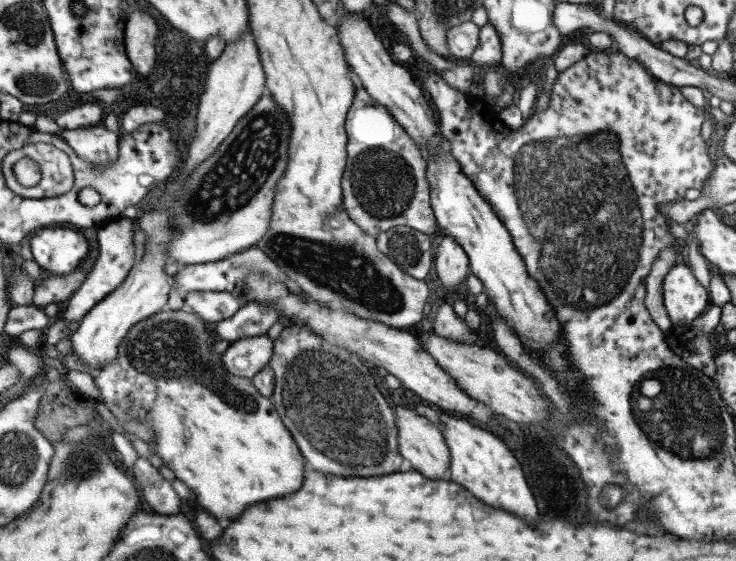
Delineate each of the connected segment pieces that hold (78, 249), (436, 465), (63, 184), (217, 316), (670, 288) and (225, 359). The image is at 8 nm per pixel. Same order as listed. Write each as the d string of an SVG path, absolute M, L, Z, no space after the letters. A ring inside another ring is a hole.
M51 225L32 232L30 250L44 272L62 275L74 272L83 264L90 244L80 231Z
M400 404L396 407L395 423L398 427L398 450L405 458L408 467L416 472L426 476L426 478L445 478L448 479L449 468L451 463L450 452L448 452L445 436L440 428L412 411L413 407Z
M46 142L26 144L26 146L23 146L21 149L8 152L8 154L5 154L2 159L1 171L4 175L6 186L16 195L24 198L39 199L59 196L69 192L74 183L73 168L68 155L63 150L56 148L53 144ZM26 156L35 160L38 163L38 167L40 167L41 178L36 186L22 186L22 184L16 180L14 171L12 170L13 164Z
M187 292L184 300L184 306L210 326L234 316L241 307L236 295L230 292Z
M682 261L665 276L663 303L675 327L687 327L711 305L709 292L694 277L690 266Z
M268 334L254 336L254 338L242 338L221 355L223 365L240 378L252 379L259 370L269 364L273 355L273 341Z

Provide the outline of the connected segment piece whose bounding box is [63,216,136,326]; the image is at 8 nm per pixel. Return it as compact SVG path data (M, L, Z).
M122 216L114 220L114 224L104 226L98 232L98 257L94 262L94 267L88 276L83 280L80 288L70 297L66 312L64 312L64 322L68 326L73 322L80 323L91 308L94 308L107 294L118 288L128 276L129 270L136 261L135 258L135 220Z

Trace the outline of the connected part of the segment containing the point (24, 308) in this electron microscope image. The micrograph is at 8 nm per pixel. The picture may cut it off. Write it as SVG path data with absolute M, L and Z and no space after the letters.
M14 305L4 324L4 334L15 339L28 330L45 330L50 326L51 319L41 308L32 305Z

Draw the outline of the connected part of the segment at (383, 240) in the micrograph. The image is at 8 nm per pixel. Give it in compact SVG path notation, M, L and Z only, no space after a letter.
M392 227L377 237L377 247L406 274L423 280L432 268L430 236L410 227Z

